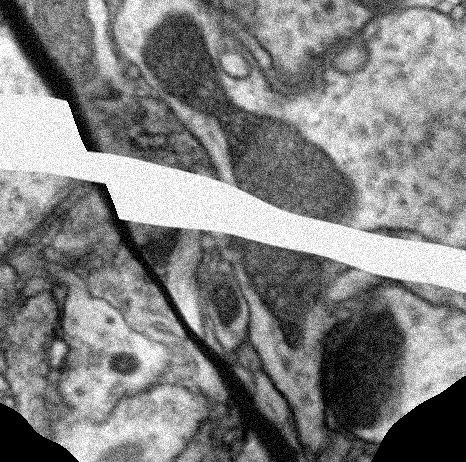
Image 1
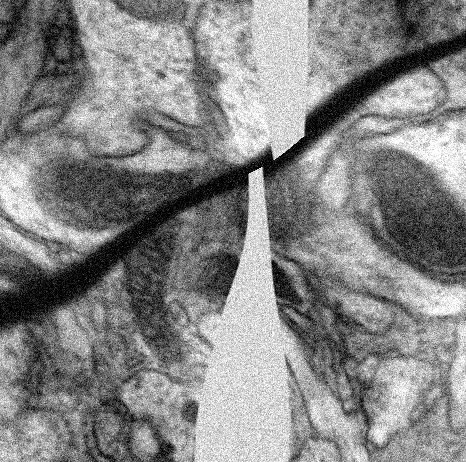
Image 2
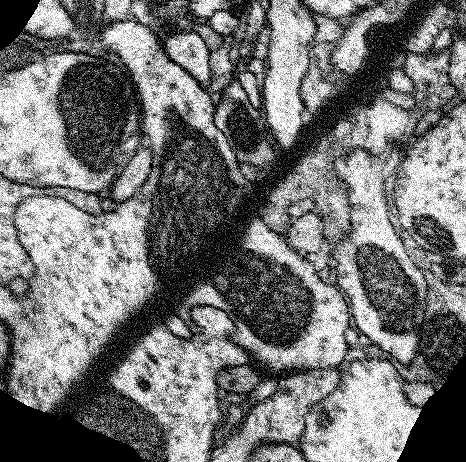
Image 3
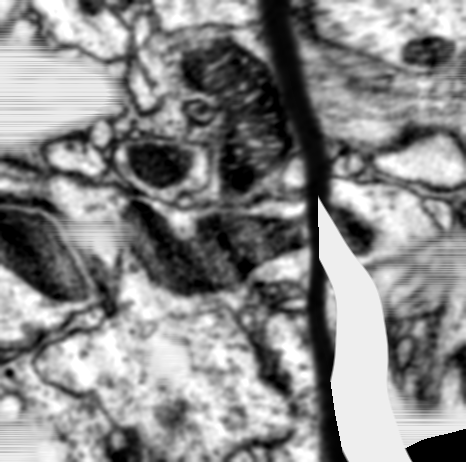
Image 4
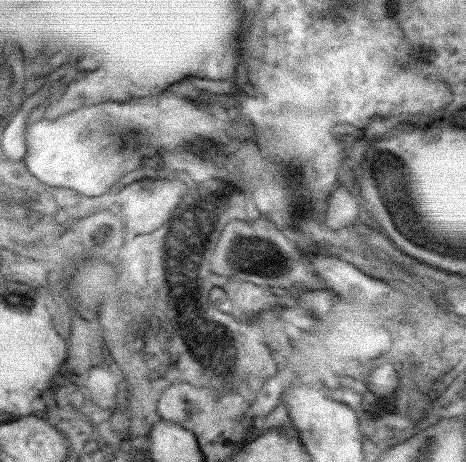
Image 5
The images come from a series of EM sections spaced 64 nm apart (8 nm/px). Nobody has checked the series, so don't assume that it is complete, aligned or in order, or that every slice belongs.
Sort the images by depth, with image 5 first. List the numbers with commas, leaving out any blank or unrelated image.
5, 4, 2, 3, 1

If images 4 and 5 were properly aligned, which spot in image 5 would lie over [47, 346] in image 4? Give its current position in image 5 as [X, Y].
[430, 115]

